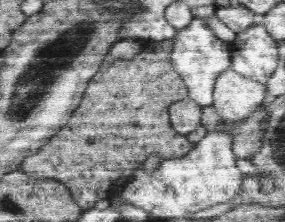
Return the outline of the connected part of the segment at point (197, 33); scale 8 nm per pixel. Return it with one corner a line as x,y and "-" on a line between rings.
207,17
191,19
191,24
185,28
176,29
177,34
173,38
173,54
171,64
175,72
185,80
189,88
189,98
203,106
213,105
213,88
219,74
225,72
231,66
230,44
219,39
207,25

